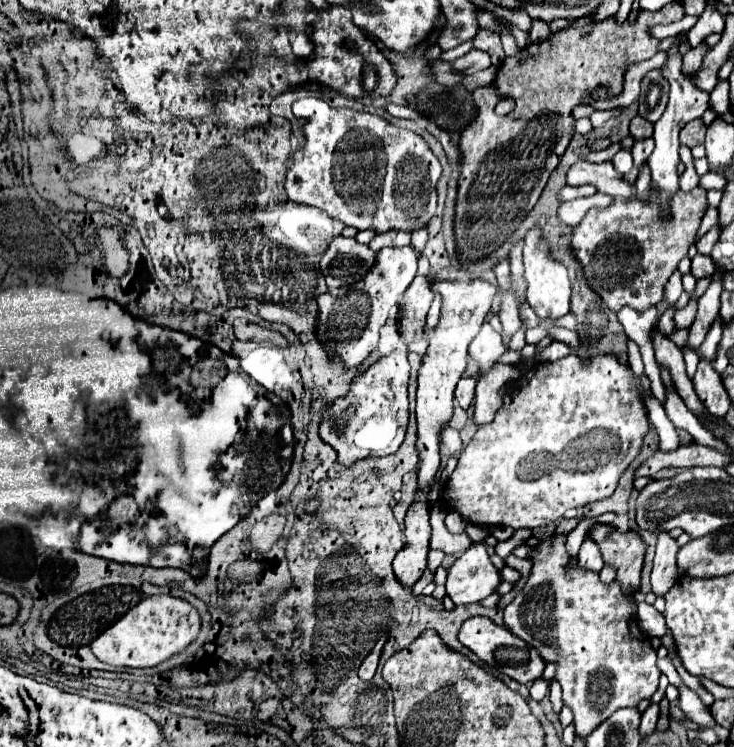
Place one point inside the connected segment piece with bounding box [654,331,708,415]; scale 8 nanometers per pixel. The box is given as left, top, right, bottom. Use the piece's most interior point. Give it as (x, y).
(667, 354)

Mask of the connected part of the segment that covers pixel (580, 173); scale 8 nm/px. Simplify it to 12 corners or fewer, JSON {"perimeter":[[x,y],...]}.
{"perimeter":[[576,161],[568,185],[594,185],[614,199],[630,199],[628,183],[612,163]]}

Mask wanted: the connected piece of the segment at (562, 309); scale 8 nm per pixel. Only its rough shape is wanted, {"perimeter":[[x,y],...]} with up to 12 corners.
{"perimeter":[[540,229],[524,241],[526,301],[538,317],[570,311],[570,279]]}

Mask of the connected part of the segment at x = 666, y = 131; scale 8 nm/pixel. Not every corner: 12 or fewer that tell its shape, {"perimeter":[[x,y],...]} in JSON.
{"perimeter":[[678,43],[660,73],[670,101],[654,123],[648,157],[660,203],[678,191],[678,133],[702,117],[708,97],[682,71]]}

